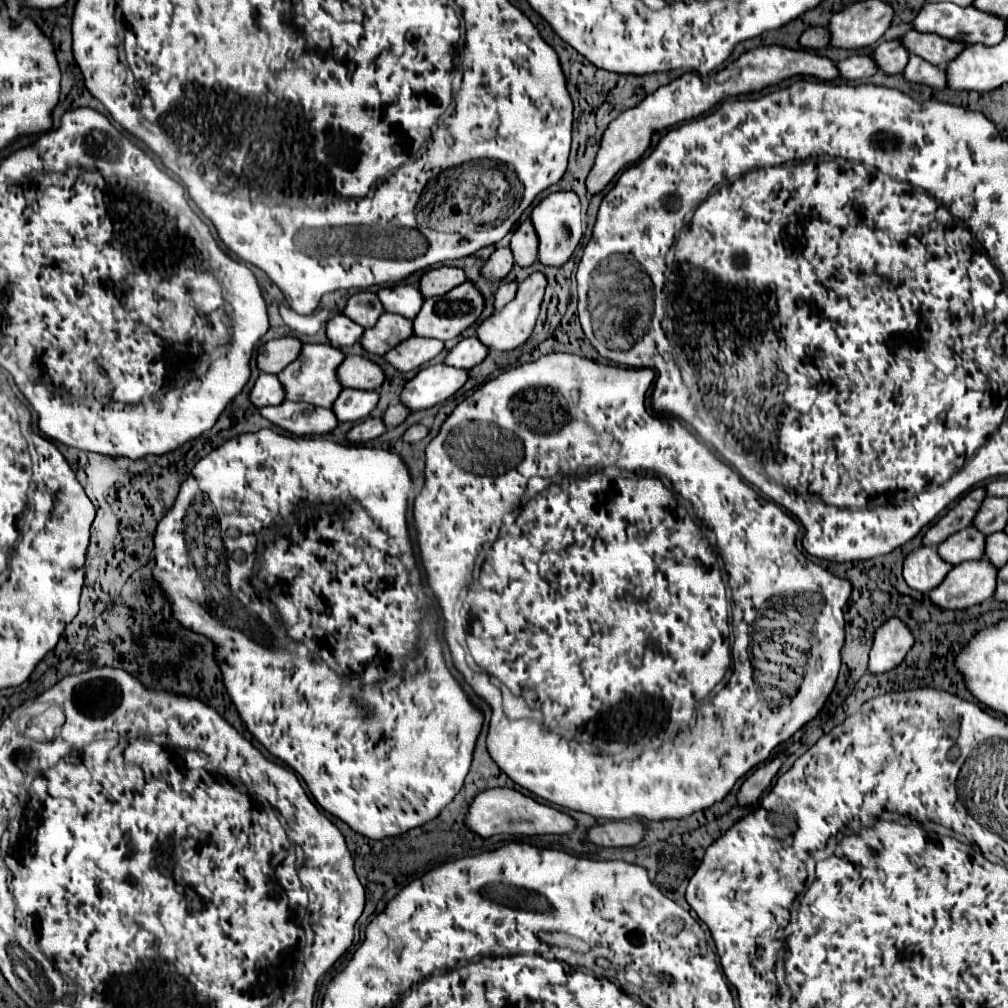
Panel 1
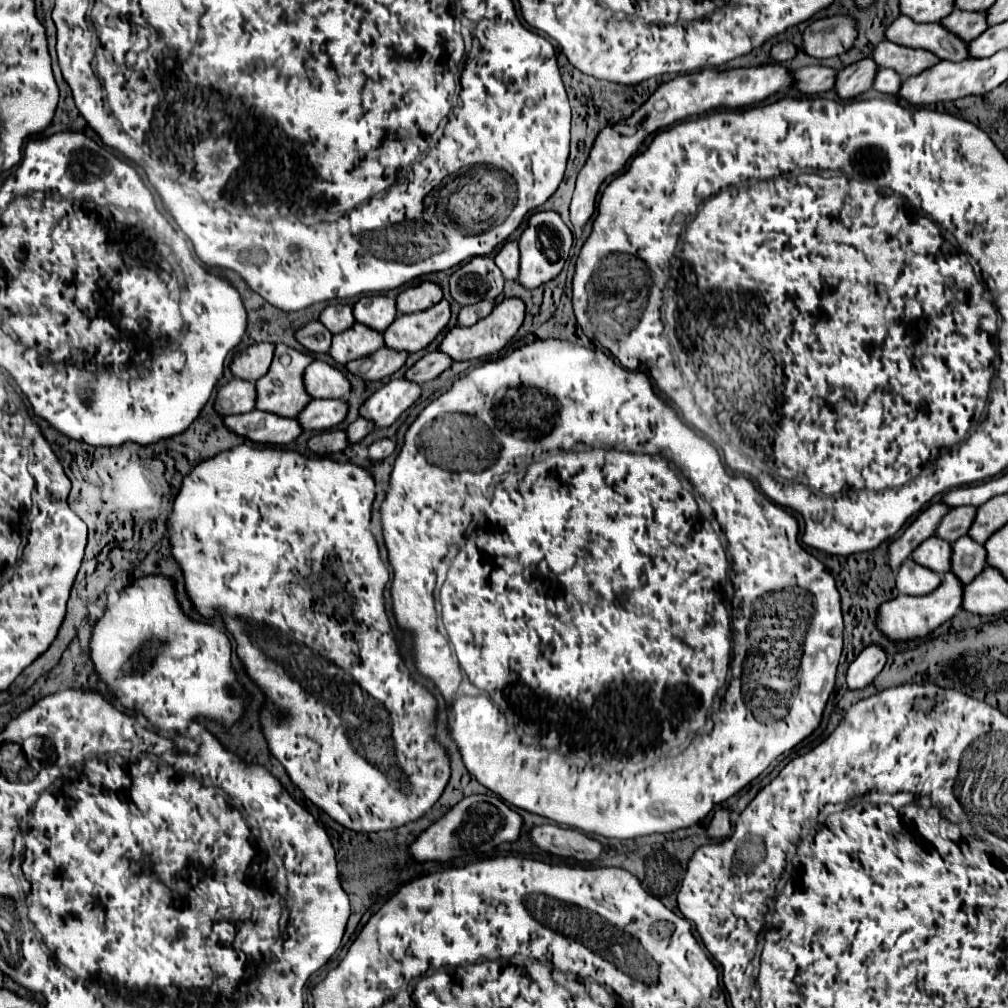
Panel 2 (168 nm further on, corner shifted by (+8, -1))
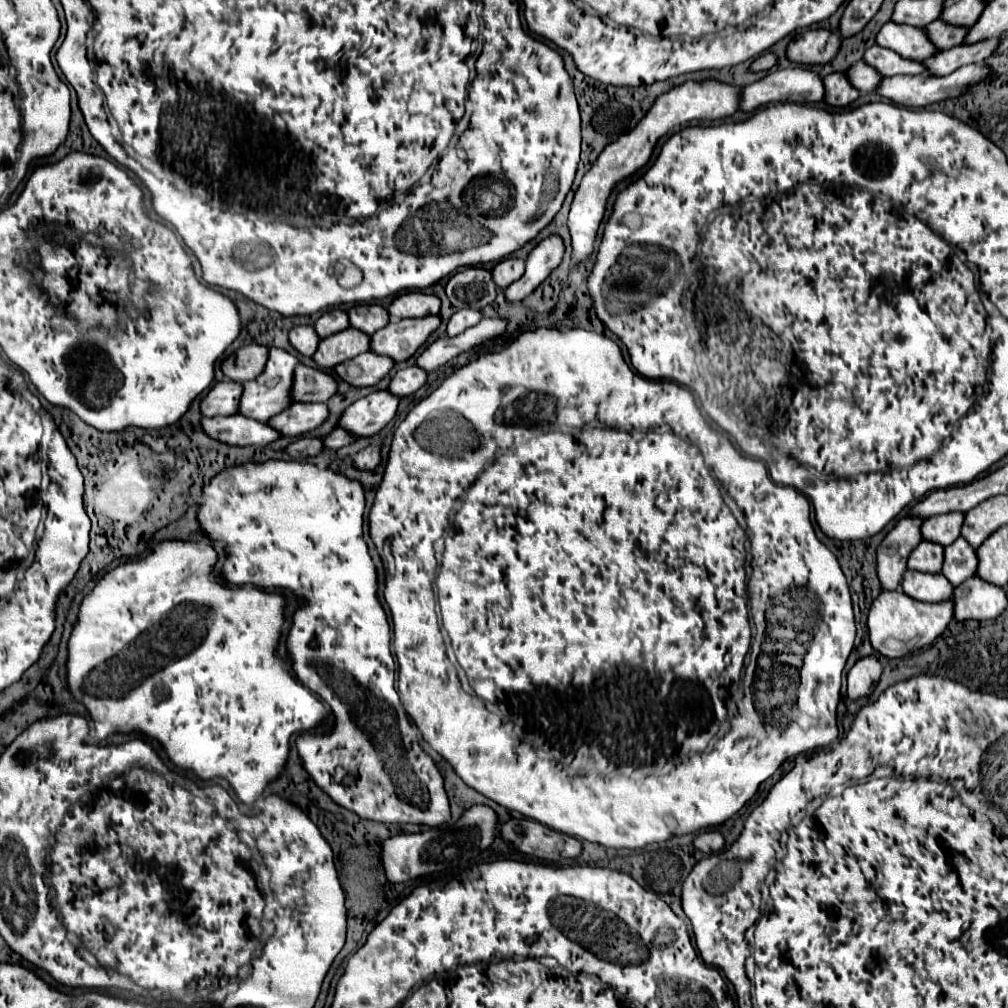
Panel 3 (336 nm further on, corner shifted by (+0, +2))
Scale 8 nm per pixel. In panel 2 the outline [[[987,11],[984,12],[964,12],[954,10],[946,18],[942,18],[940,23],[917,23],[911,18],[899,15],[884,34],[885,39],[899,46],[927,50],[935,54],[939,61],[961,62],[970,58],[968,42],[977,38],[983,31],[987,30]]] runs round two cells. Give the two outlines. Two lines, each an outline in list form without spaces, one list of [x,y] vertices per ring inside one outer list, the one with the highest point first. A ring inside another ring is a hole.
[[[954,10],[946,18],[940,21],[941,26],[958,35],[960,39],[968,42],[977,38],[983,31],[987,30],[987,11],[984,12],[964,12]]]
[[[899,15],[884,34],[885,39],[899,46],[927,50],[939,61],[961,62],[970,58],[968,41],[960,39],[940,23],[917,23]]]

